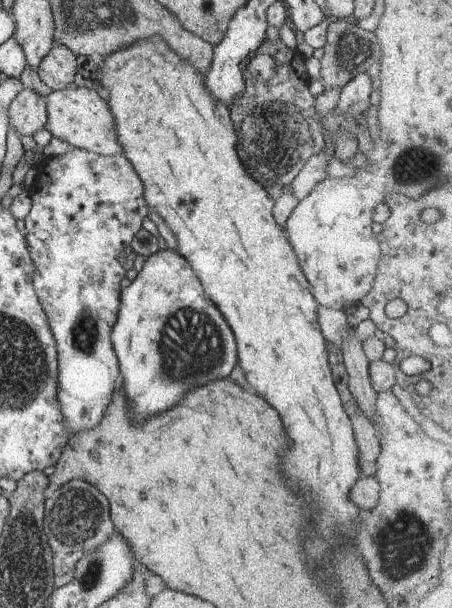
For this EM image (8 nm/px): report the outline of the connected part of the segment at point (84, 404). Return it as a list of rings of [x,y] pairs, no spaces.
[[[70,147],[66,154],[59,155],[57,158],[49,158],[49,160],[47,160],[47,166],[41,168],[41,174],[39,174],[39,176],[47,176],[47,180],[39,186],[41,190],[37,190],[37,192],[33,191],[30,195],[32,198],[32,207],[29,214],[24,218],[25,230],[27,230],[27,235],[24,237],[26,238],[32,263],[34,264],[32,285],[47,315],[48,325],[56,340],[58,350],[58,397],[62,404],[64,423],[66,424],[66,431],[68,432],[68,440],[70,442],[72,436],[76,435],[76,432],[93,428],[101,420],[105,409],[109,406],[114,396],[114,392],[121,388],[123,378],[120,375],[120,364],[111,338],[120,305],[121,286],[119,284],[121,284],[121,280],[123,280],[126,273],[124,269],[125,266],[120,263],[118,258],[123,255],[126,248],[130,246],[133,238],[135,238],[135,234],[137,234],[142,227],[141,224],[143,224],[143,218],[147,216],[149,206],[144,197],[144,184],[134,169],[132,162],[129,162],[123,154],[105,156],[86,151],[85,149]]]

